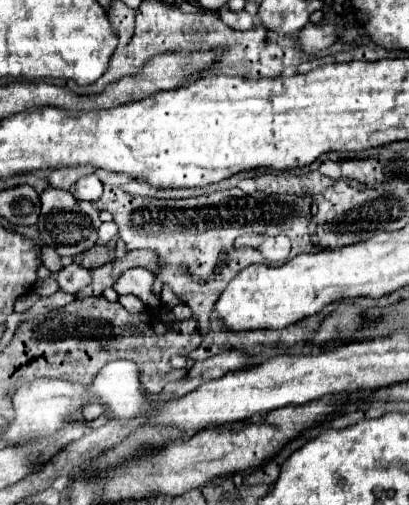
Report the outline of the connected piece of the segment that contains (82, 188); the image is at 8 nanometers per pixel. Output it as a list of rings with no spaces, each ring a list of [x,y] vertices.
[[[85,175],[69,191],[79,201],[97,201],[103,195],[103,183],[97,175]]]

